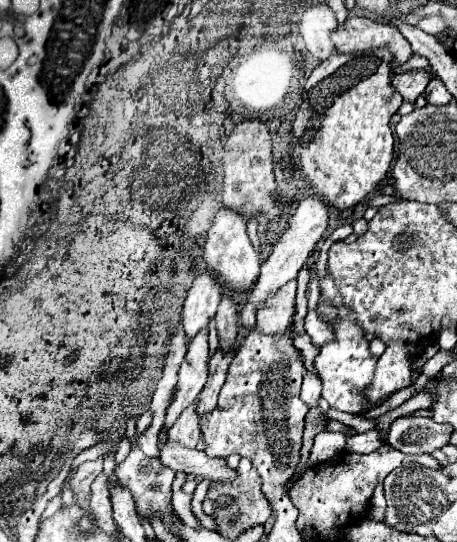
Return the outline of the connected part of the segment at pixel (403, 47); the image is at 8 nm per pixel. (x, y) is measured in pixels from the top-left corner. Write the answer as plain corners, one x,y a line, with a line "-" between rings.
350,16
346,24
338,26
338,30
332,34
332,42
342,54
388,48
392,52
392,70
406,64
414,56
408,40
392,24
376,22
370,18

